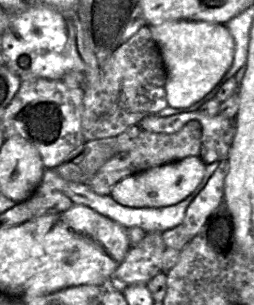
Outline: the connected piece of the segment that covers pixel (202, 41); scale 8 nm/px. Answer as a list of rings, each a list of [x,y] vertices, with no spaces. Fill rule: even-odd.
[[[172,20],[150,25],[150,31],[159,47],[166,69],[165,91],[168,106],[183,108],[199,101],[213,89],[232,65],[235,43],[224,24]]]

